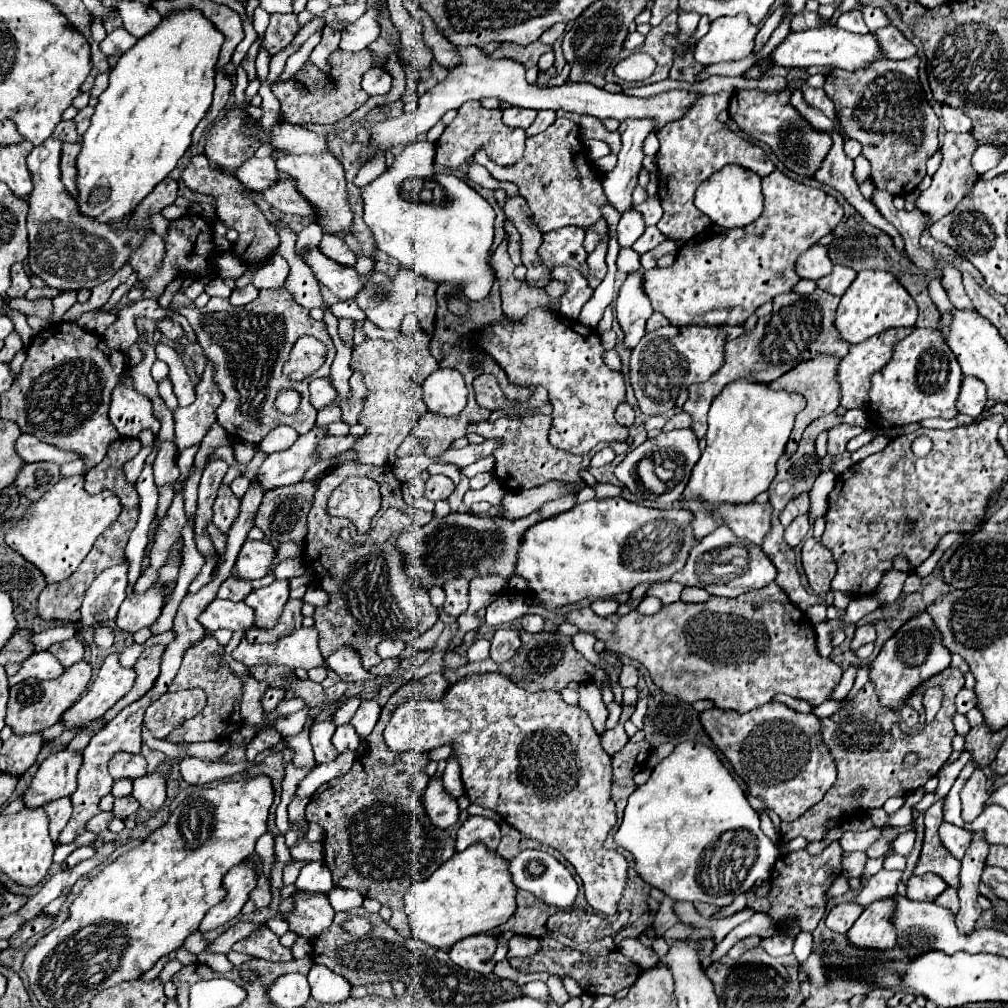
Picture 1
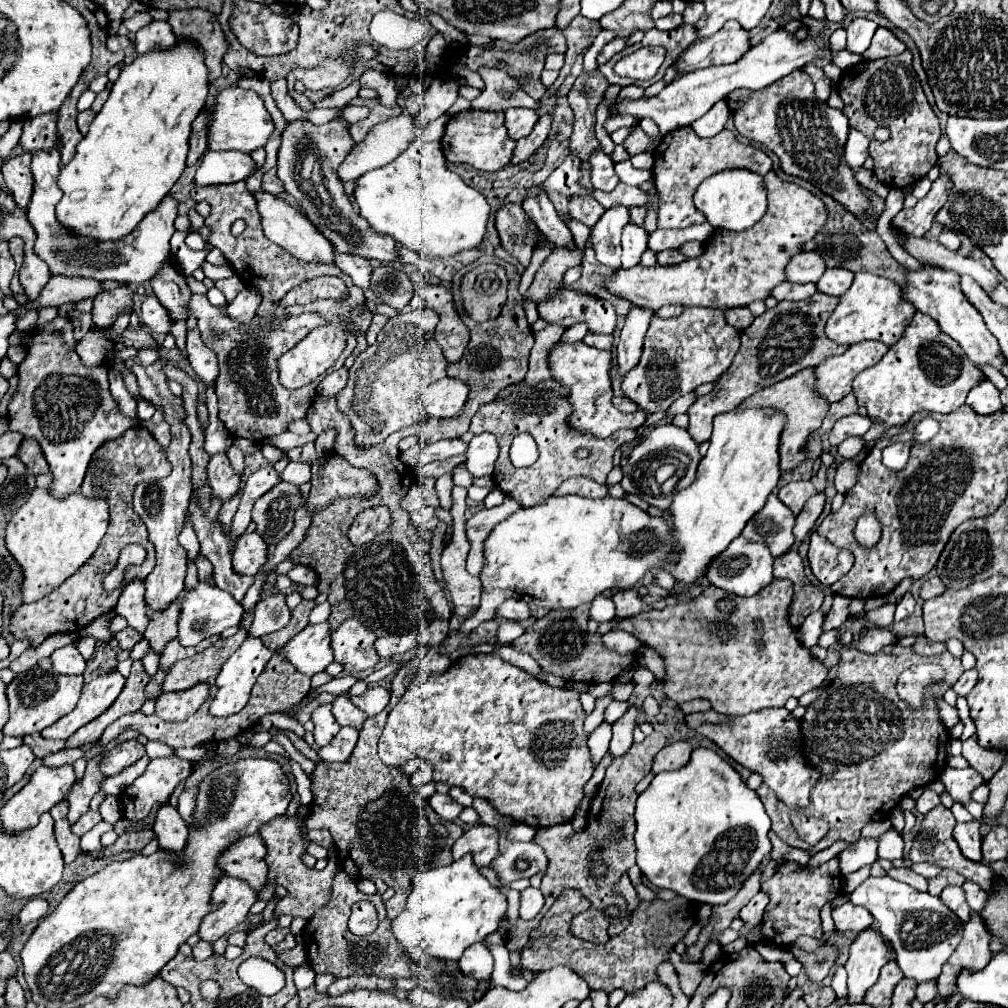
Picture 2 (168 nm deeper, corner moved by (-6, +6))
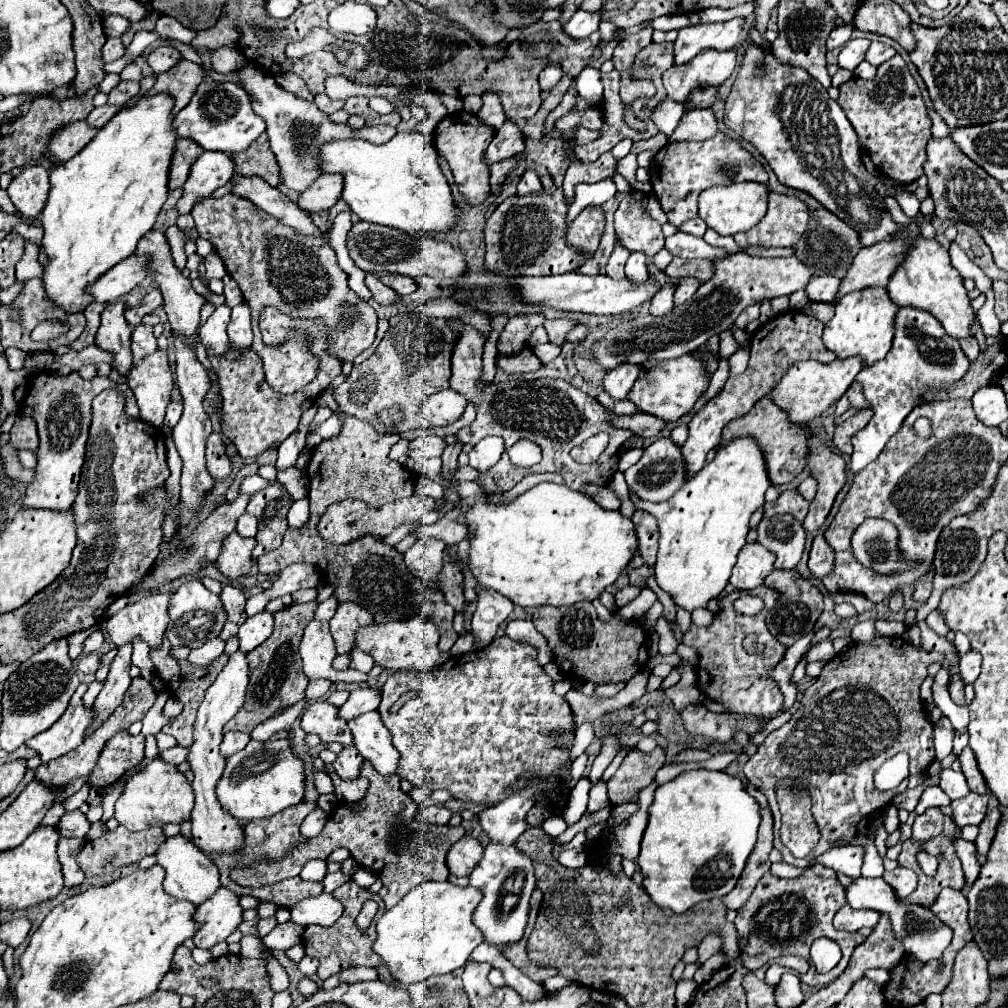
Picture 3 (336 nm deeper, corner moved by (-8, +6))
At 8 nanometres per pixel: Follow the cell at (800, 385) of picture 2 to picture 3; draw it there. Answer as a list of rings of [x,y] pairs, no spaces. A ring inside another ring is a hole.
[[[761,398],[751,408],[751,412],[747,412],[745,416],[741,416],[737,420],[731,420],[723,428],[723,436],[721,436],[721,442],[719,442],[717,448],[725,446],[725,444],[729,444],[729,442],[733,442],[735,438],[741,438],[741,436],[753,436],[753,440],[757,440],[761,444],[761,450],[765,452],[765,466],[767,466],[767,472],[769,472],[769,482],[773,486],[787,484],[803,472],[805,458],[807,458],[805,432],[797,424],[789,422],[787,414],[781,408],[777,408],[769,398]]]

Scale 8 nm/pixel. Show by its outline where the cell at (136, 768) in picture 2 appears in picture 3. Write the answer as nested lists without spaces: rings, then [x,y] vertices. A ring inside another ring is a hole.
[[[85,784],[79,792],[75,792],[73,796],[69,796],[69,798],[65,800],[65,812],[77,810],[77,808],[87,800],[87,794],[89,794],[89,784]]]

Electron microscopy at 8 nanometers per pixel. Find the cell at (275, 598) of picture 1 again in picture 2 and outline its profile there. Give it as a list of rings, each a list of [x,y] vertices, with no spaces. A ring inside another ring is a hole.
[[[273,594],[267,600],[257,602],[255,618],[249,628],[249,636],[261,638],[265,634],[285,628],[291,620],[291,610],[285,604],[285,594]]]

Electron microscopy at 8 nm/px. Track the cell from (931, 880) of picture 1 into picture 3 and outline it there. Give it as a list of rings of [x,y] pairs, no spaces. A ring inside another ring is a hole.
[[[895,868],[893,872],[885,872],[883,880],[893,888],[897,898],[905,898],[917,888],[917,874],[907,868]]]

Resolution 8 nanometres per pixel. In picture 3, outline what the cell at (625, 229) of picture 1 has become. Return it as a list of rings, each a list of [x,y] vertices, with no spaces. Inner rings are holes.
[[[633,252],[627,260],[625,274],[633,284],[643,284],[649,278],[649,272],[645,268],[645,256],[641,252]]]

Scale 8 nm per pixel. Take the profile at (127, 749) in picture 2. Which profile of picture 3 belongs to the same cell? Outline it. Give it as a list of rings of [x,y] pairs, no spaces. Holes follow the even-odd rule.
[[[127,730],[117,732],[113,738],[107,740],[95,770],[89,774],[87,784],[105,788],[113,782],[117,782],[127,770],[137,766],[143,760],[143,748],[145,748],[145,736],[143,734],[129,734]]]

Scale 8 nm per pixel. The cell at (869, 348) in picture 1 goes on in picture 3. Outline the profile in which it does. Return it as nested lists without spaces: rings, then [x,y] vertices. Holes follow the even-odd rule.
[[[857,356],[847,360],[833,360],[831,364],[819,364],[817,360],[803,360],[789,366],[785,376],[765,396],[771,398],[781,410],[785,410],[791,422],[811,422],[821,412],[825,412],[833,402],[837,402],[841,394],[845,394],[845,390],[851,386],[851,382],[861,370],[863,364],[861,358]]]

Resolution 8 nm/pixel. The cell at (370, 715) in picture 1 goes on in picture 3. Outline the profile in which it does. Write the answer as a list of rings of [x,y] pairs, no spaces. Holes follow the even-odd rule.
[[[359,688],[349,694],[349,700],[339,708],[339,718],[349,722],[365,712],[377,710],[381,702],[381,694],[375,688]]]

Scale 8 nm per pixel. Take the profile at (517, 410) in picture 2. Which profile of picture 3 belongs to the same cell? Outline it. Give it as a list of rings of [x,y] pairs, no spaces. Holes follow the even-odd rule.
[[[449,320],[455,330],[459,330],[459,340],[453,350],[451,358],[451,388],[461,392],[467,402],[475,404],[477,408],[477,418],[471,426],[463,428],[457,432],[459,440],[481,440],[485,436],[497,434],[505,440],[505,446],[511,448],[517,440],[531,440],[541,448],[541,462],[529,468],[519,468],[513,466],[509,456],[503,454],[503,458],[487,472],[483,472],[475,482],[483,488],[487,496],[491,494],[503,494],[509,492],[521,478],[527,474],[537,474],[537,472],[557,472],[565,478],[565,486],[583,492],[585,484],[597,484],[597,486],[607,486],[609,480],[613,478],[613,472],[617,472],[617,462],[619,462],[619,448],[623,446],[625,440],[629,440],[633,434],[629,430],[621,430],[611,424],[611,416],[607,410],[591,396],[585,392],[577,390],[571,386],[567,380],[553,380],[553,378],[527,378],[527,376],[517,376],[513,382],[491,382],[491,384],[481,384],[483,376],[483,364],[481,364],[481,354],[483,354],[483,344],[485,340],[481,334],[465,326],[459,320]],[[599,432],[609,434],[609,446],[605,452],[599,456],[597,462],[593,464],[577,464],[571,456],[569,450],[589,436],[595,436]]]

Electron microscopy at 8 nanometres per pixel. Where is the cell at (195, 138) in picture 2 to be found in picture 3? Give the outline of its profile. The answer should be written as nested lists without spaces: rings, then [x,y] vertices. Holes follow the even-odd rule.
[[[185,138],[177,140],[177,150],[173,152],[173,164],[169,168],[169,190],[181,188],[185,184],[191,164],[197,160],[201,152],[203,150],[195,142],[185,140]]]

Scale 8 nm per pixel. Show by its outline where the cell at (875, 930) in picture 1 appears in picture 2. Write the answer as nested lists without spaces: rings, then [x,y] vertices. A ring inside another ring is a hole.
[[[865,928],[857,934],[857,938],[849,946],[849,960],[845,964],[849,974],[849,1002],[861,1002],[865,992],[877,982],[881,968],[891,962],[895,950],[885,944],[883,936],[873,930]]]

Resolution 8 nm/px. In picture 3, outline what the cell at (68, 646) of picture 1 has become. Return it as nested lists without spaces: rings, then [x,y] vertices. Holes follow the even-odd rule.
[[[95,630],[87,640],[85,640],[85,648],[83,648],[83,654],[91,654],[95,650],[99,650],[103,644],[103,634],[101,630]]]

